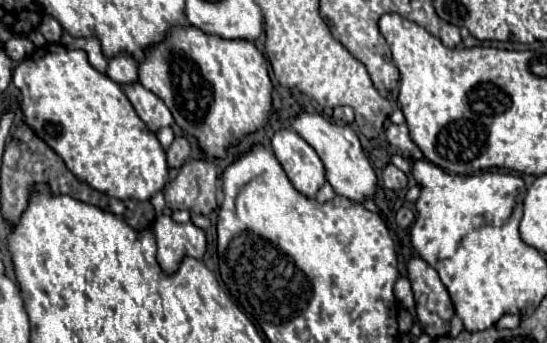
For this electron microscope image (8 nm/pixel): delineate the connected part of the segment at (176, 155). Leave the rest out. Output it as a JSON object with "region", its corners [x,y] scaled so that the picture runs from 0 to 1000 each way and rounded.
{"region":[[[324,397],[324,402],[316,408],[316,420],[309,426],[309,437],[305,437],[309,490],[331,484],[331,478],[346,461],[346,443],[349,443],[349,426],[346,426],[342,402],[338,402],[338,397]]]}

